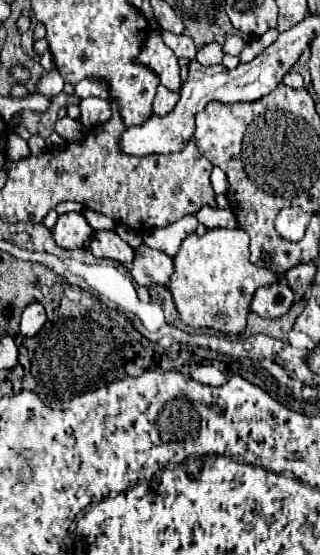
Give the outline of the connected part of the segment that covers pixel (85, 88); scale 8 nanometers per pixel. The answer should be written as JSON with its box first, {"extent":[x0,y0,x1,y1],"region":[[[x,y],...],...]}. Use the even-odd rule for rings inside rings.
{"extent":[75,79,109,99],"region":[[[83,79],[81,83],[75,85],[75,97],[79,97],[79,99],[87,99],[87,97],[109,99],[109,89],[107,89],[107,85],[103,81]]]}

